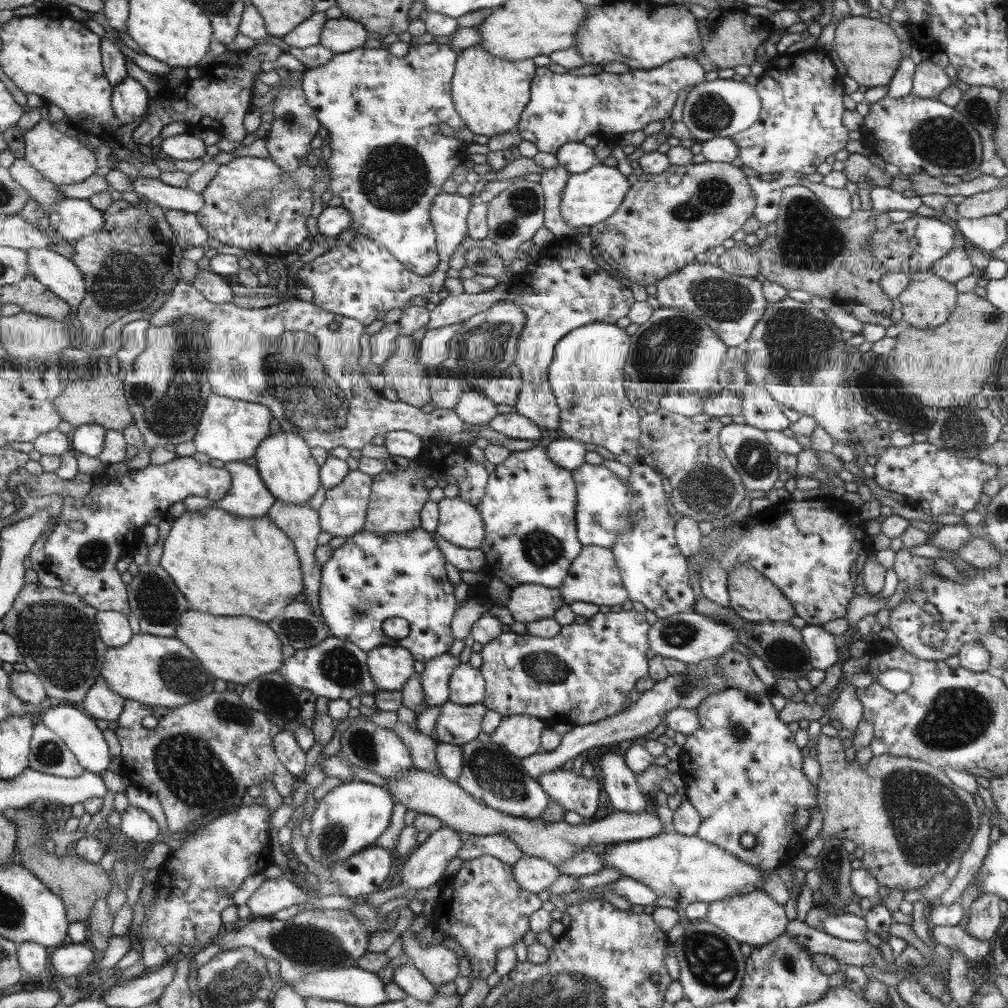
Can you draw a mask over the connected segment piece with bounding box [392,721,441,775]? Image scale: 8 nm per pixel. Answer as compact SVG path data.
M397 721L392 731L399 737L405 745L411 758L411 765L415 769L431 774L441 775L437 769L435 761L435 742L430 736L420 733L418 730Z

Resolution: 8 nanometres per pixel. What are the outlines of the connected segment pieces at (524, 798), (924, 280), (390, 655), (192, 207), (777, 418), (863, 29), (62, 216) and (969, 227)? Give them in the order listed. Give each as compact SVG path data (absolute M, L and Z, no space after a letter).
M474 739L460 745L463 753L463 766L456 782L467 794L484 802L488 807L519 818L537 819L547 806L548 794L543 792L540 784L521 768L521 758L509 754L503 747Z
M929 271L909 275L909 284L898 295L902 321L918 329L942 325L954 310L955 287Z
M379 646L366 654L366 664L378 690L400 691L413 674L413 656L405 647Z
M139 177L130 180L129 186L136 195L143 196L155 203L163 211L179 210L197 214L203 206L200 194L185 188L177 188L162 184L158 179Z
M747 384L739 392L741 412L744 424L753 426L757 430L787 432L789 422L777 408L777 403L771 400L771 396L763 388L751 388Z
M848 16L841 19L834 29L834 52L843 63L846 75L858 85L866 87L885 86L894 76L899 63L899 40L889 25L883 24L879 19L863 16Z
M65 198L61 204L55 204L46 210L49 215L51 228L62 238L71 244L80 238L96 234L105 226L105 213L91 205L91 200L78 200L77 198Z
M993 214L977 219L956 218L956 230L965 242L978 250L995 250L1005 243L1006 222Z

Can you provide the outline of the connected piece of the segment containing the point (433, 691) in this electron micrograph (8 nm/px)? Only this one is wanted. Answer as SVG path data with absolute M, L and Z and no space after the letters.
M447 653L425 663L418 680L423 688L423 705L426 708L439 707L448 700L450 674L459 664L459 656L452 657Z

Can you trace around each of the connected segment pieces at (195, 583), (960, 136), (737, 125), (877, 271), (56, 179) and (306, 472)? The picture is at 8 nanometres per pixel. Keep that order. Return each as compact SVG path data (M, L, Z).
M221 507L202 508L174 518L163 541L158 565L171 577L177 590L185 596L187 608L215 616L251 616L259 622L273 620L302 592L301 563L291 538L267 515L243 518Z
M907 94L903 98L883 96L879 100L868 104L869 110L863 117L859 128L861 143L876 156L883 158L883 162L892 164L905 176L927 174L939 179L941 176L953 175L961 177L972 170L978 170L981 163L982 146L979 136L969 120L954 107L939 102L937 98L919 98L917 95Z
M714 79L701 81L688 92L683 103L681 122L688 128L695 142L705 142L715 137L731 137L749 128L757 120L760 100L755 89L744 81Z
M787 186L782 190L774 234L767 235L752 250L758 258L759 273L786 291L802 290L809 296L829 298L834 303L857 303L889 317L891 301L881 288L885 272L866 248L866 240L875 229L875 214L873 210L856 208L851 216L837 218L806 187Z
M41 119L37 126L24 134L26 160L47 178L61 187L86 182L97 170L97 156L94 150L71 134L60 131L50 120Z
M280 431L262 438L255 449L255 468L276 500L299 504L307 502L317 490L320 478L317 476L317 463L309 456L309 447L302 435Z

